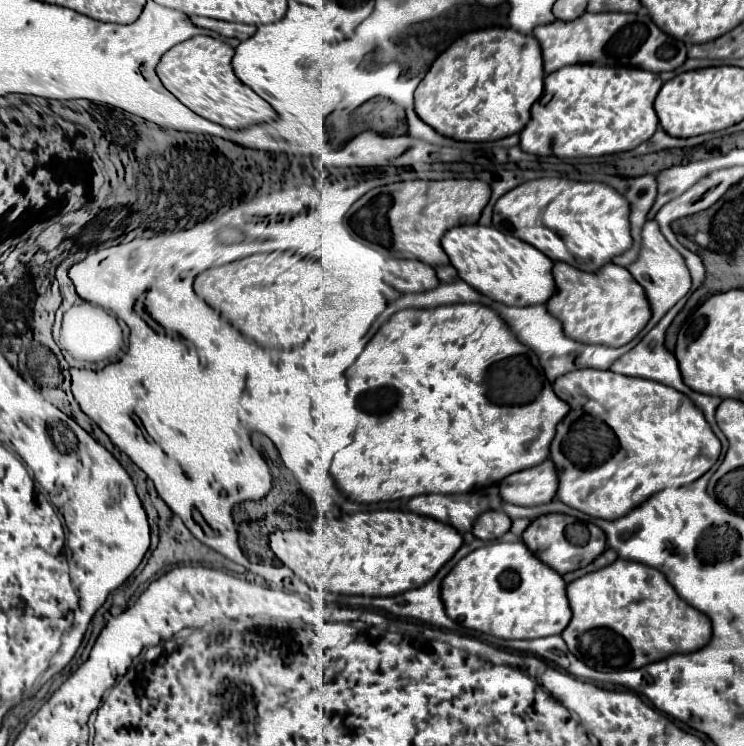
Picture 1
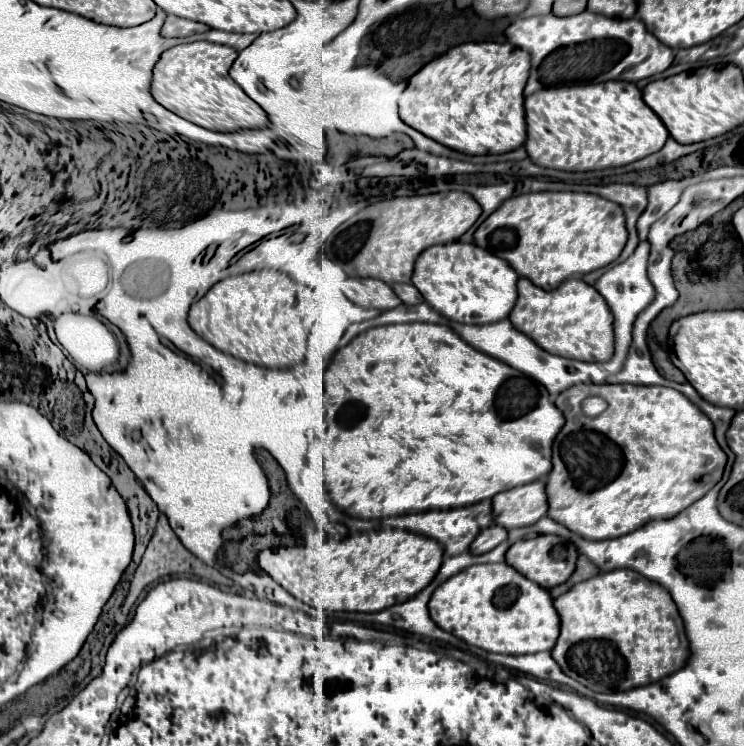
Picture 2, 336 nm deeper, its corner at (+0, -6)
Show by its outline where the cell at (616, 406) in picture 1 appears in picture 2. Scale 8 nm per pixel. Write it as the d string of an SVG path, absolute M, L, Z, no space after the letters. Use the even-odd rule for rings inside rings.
M576 384L556 398L556 406L566 414L566 424L554 442L556 464L546 480L546 516L580 538L610 540L624 536L650 520L672 518L702 498L722 478L726 454L714 438L712 422L674 388L634 384ZM590 396L604 398L608 408L598 416L586 416L580 410L580 402Z

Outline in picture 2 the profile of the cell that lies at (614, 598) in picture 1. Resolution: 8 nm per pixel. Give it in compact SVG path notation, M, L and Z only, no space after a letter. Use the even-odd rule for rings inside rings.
M612 570L580 582L558 596L554 608L560 616L560 636L550 654L566 676L594 692L624 692L654 684L680 670L690 656L672 596L634 570Z

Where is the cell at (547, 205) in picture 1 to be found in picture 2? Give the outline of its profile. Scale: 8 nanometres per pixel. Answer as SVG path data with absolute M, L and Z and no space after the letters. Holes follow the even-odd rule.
M532 192L514 196L494 214L490 214L490 218L486 218L474 232L476 246L506 260L518 276L528 278L532 284L544 290L554 290L560 282L572 276L582 276L608 266L620 256L622 248L626 246L626 238L628 232L624 226L622 208L600 196L584 192Z

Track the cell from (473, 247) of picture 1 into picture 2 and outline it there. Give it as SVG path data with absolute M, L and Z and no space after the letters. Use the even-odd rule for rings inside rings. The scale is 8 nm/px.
M446 244L424 250L414 266L412 284L438 314L462 324L490 324L508 314L516 302L516 272L498 256L474 244Z

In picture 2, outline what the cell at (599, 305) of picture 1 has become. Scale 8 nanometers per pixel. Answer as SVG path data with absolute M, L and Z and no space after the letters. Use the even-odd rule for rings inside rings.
M528 278L518 280L518 300L510 314L510 322L516 330L532 338L540 348L550 354L582 360L582 362L606 362L614 354L614 318L606 300L582 280L566 280L556 290L542 290Z

